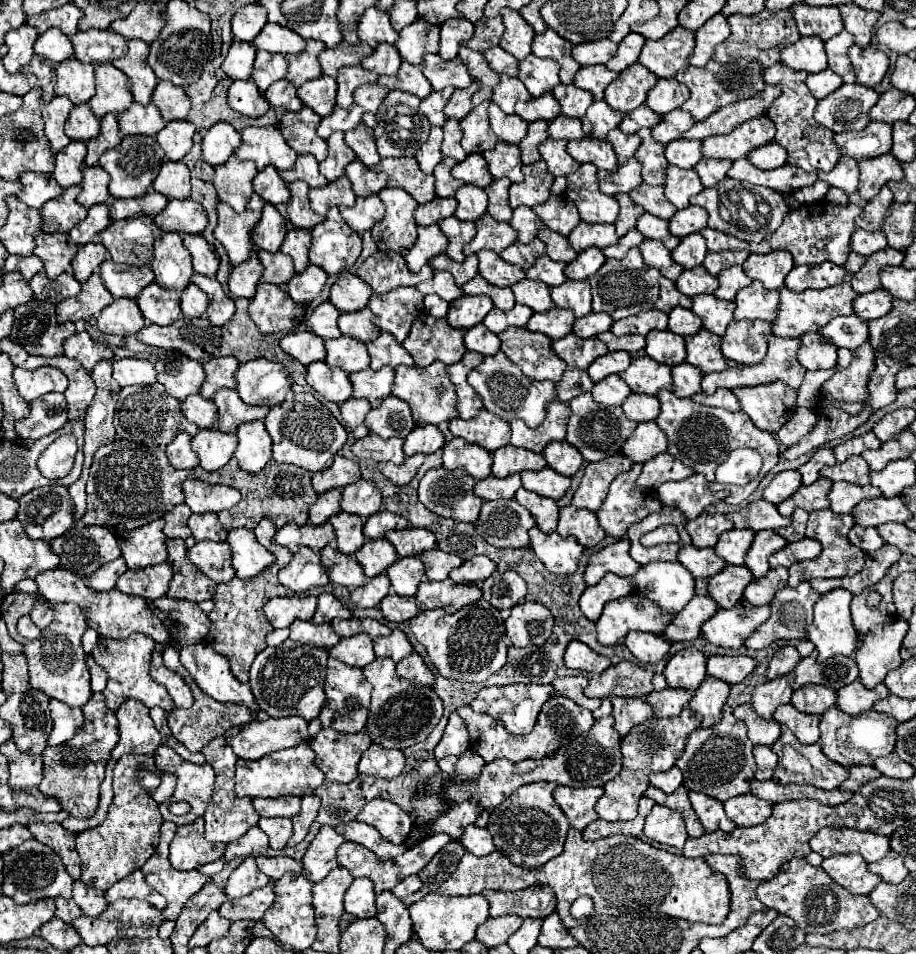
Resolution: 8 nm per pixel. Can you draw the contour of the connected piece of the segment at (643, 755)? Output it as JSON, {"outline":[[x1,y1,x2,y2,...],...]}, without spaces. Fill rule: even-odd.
{"outline":[[685,708,679,716,673,716,673,718,657,718,657,716,653,716,651,720,645,720,643,724,637,724,635,728,631,728,631,734,627,734,621,740,623,768,621,768,619,776,615,776,607,786,603,786,605,792,595,804,595,810,597,810,599,818,603,818,603,820,633,820,637,816,637,802,643,796,643,792,647,790,647,786,649,786,649,772,667,772,675,764,675,760,683,754,689,734,699,726,701,726,701,716,695,714,693,710]]}

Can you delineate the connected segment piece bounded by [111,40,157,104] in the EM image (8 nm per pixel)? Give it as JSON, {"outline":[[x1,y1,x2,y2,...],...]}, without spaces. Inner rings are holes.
{"outline":[[127,40,127,48,129,48,127,56,113,60,111,64,129,78,133,100,139,104,149,104,153,90,157,86,157,76,147,64,149,44,143,40]]}

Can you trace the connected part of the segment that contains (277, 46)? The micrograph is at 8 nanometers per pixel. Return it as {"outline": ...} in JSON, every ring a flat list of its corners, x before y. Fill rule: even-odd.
{"outline":[[265,24,265,28,259,32,259,36,253,40,255,48,265,52,279,52,279,54,299,54,305,48,305,40,291,32,289,28,283,28,279,24]]}

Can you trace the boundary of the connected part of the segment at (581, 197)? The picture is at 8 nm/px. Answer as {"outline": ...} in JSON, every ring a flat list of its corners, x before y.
{"outline":[[581,164,571,176,567,176,565,196,577,206,581,220,585,222,609,222,613,224,619,214,619,204,613,196,599,192,597,168,593,164]]}

